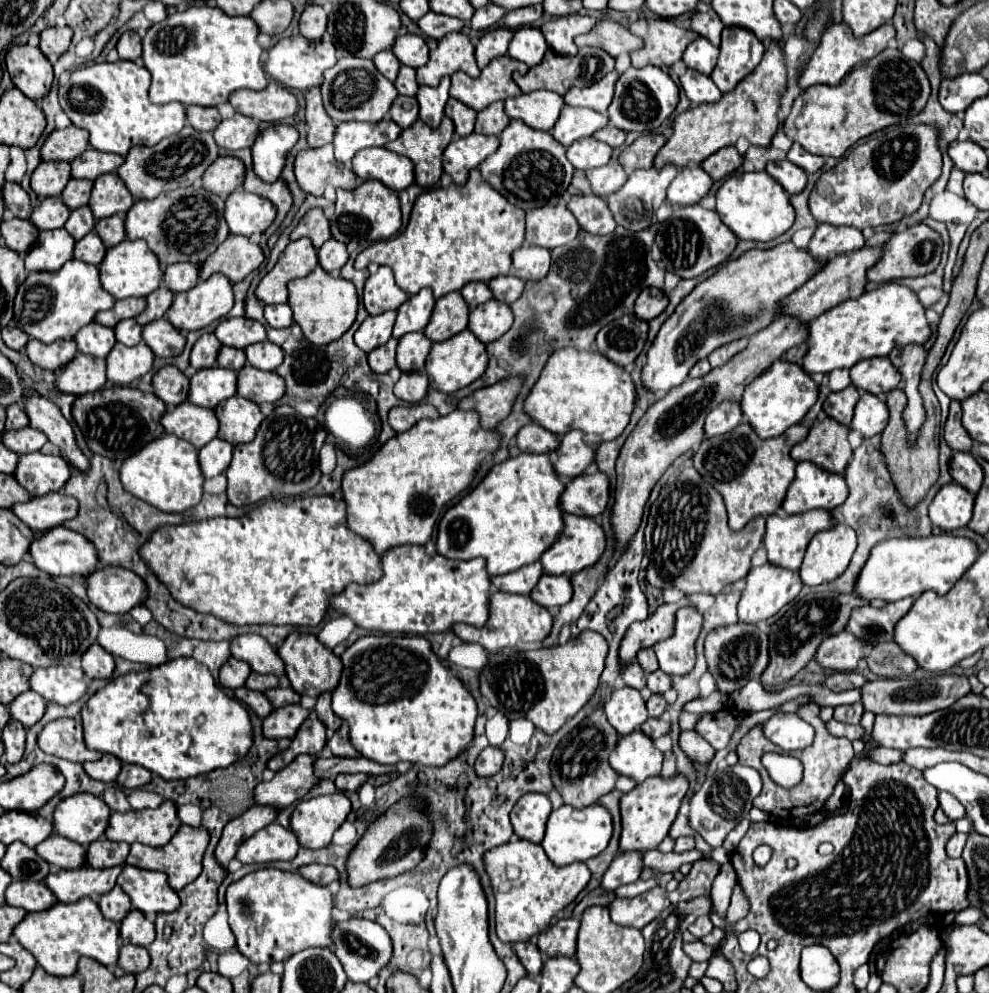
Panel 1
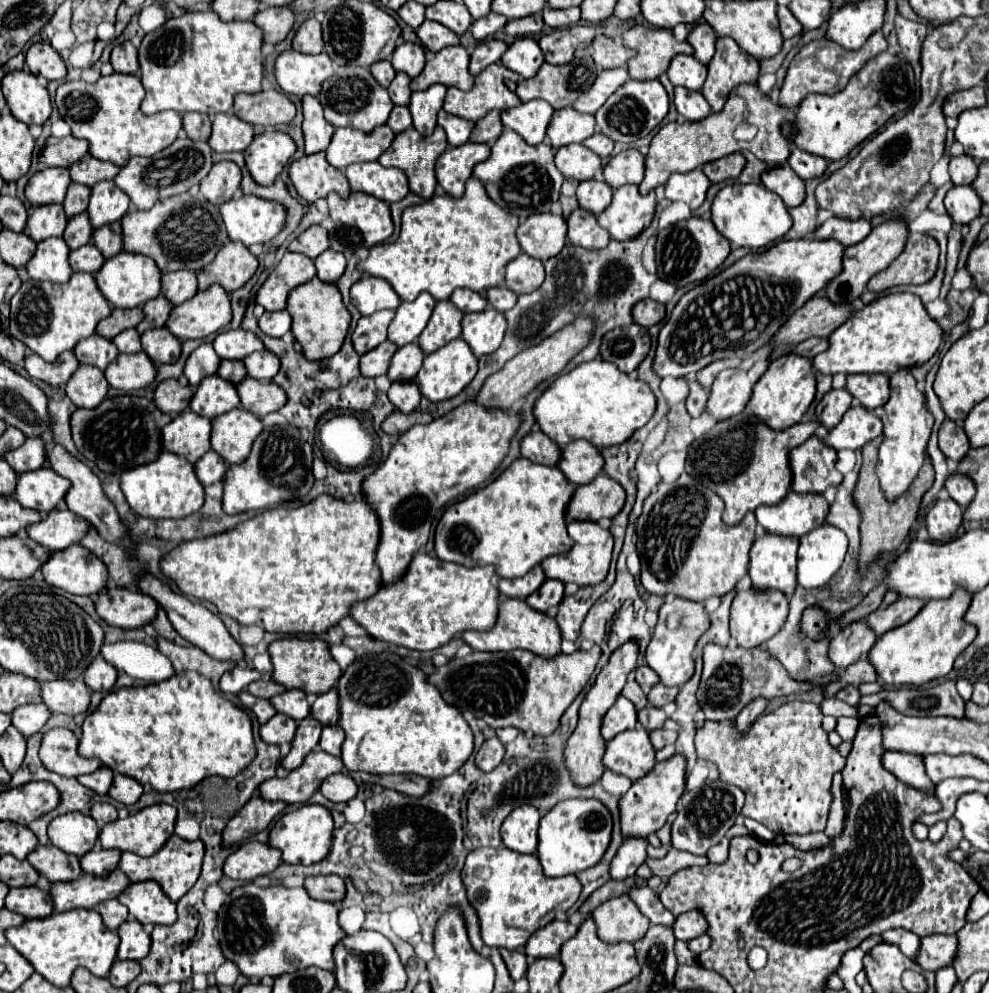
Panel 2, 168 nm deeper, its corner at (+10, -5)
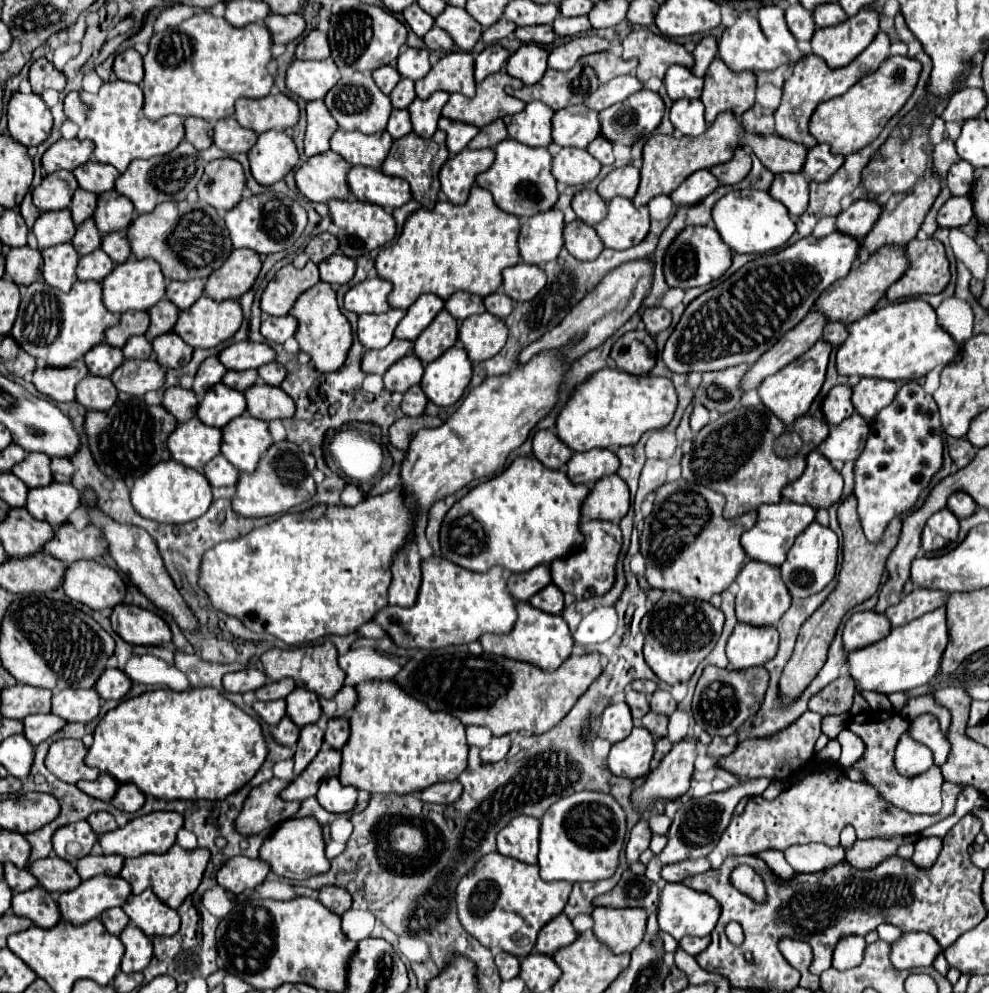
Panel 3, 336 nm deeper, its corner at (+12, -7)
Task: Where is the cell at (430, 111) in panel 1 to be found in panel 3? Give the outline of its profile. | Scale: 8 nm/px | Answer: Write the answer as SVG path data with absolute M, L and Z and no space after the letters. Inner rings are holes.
M436 92L426 100L416 98L410 104L410 118L412 118L412 128L418 136L422 138L432 138L432 134L436 132L436 124L440 118L440 110L448 100L448 92Z

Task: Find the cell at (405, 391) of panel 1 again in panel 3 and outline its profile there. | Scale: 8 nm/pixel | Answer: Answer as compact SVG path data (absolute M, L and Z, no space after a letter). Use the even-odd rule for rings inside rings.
M412 386L412 388L408 388L408 392L404 394L404 400L402 400L400 408L402 408L402 412L404 412L406 416L420 416L420 414L424 414L426 402L428 402L428 398L426 398L424 392L420 390L420 386Z

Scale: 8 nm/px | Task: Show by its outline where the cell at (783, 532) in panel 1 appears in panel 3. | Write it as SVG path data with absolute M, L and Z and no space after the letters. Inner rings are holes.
M750 560L742 572L736 578L736 584L740 586L736 594L736 616L738 622L746 624L756 624L756 626L766 626L766 624L776 624L782 614L790 608L790 592L786 590L786 584L780 576L780 566L772 566L766 562L756 562Z

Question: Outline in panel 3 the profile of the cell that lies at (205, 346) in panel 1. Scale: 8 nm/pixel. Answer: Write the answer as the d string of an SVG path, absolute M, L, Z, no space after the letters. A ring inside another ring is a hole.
M216 356L206 358L200 364L200 368L198 368L196 376L194 376L192 390L196 392L196 396L202 398L204 396L204 390L208 390L208 386L214 386L216 382L220 382L222 376L224 376L224 372L226 372L226 368L224 368L224 364Z

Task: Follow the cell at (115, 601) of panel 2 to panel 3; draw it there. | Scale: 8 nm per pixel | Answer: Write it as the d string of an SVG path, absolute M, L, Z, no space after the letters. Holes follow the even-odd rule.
M118 604L112 608L110 622L114 632L128 644L162 644L172 638L166 622L152 610Z

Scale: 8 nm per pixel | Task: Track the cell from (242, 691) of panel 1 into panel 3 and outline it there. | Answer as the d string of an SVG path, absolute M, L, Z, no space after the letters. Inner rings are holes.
M272 700L272 702L254 702L252 708L260 714L260 718L274 726L280 722L280 718L286 714L286 702L284 700Z

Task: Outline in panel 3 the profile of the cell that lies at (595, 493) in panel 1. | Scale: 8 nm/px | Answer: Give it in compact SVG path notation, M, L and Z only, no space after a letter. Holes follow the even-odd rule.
M616 476L600 478L582 504L584 520L610 520L620 522L628 512L628 486Z

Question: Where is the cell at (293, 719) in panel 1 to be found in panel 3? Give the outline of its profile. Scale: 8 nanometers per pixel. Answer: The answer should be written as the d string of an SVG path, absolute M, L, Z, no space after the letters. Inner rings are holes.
M284 716L282 722L274 728L272 736L274 736L274 740L276 740L278 744L282 744L282 746L294 746L296 740L298 740L298 732L300 732L300 728L298 728L288 716Z

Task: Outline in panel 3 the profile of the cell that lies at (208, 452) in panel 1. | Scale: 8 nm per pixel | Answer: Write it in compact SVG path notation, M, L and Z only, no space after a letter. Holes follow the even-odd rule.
M220 454L204 466L204 476L212 486L234 486L238 482L238 470Z

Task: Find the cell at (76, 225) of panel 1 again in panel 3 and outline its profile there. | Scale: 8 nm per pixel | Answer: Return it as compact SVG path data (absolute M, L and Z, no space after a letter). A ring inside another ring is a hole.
M92 218L84 220L78 226L78 230L76 230L74 238L72 238L72 246L76 248L76 252L80 256L90 254L92 250L96 250L100 246L100 242L102 242L102 234L96 230L96 224L92 222Z

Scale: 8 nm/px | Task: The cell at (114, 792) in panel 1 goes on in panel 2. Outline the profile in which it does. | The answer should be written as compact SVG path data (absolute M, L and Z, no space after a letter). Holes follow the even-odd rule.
M98 802L98 804L92 806L90 816L92 816L100 826L102 826L102 824L114 822L114 820L118 818L118 812L116 812L116 808L114 808L112 804L108 804L108 802Z

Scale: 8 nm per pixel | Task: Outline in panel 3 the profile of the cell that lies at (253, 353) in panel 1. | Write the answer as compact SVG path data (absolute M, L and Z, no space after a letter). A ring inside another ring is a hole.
M270 362L270 364L264 364L258 368L258 378L264 382L264 384L270 384L270 386L280 386L280 382L286 378L286 368L278 362Z

